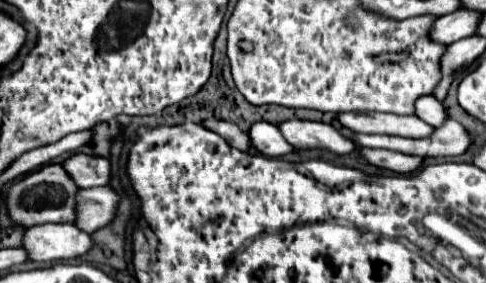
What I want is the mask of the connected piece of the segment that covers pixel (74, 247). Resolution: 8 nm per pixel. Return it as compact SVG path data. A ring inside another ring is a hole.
M48 223L28 227L24 247L32 253L32 261L64 261L86 255L94 239L74 223Z

